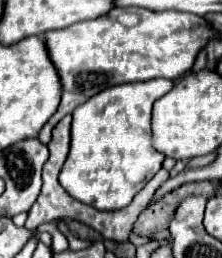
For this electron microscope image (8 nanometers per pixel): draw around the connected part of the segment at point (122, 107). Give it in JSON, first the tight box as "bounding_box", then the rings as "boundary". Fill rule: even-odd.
{"bounding_box":[59,78,173,210],"boundary":[[[163,78],[119,84],[75,108],[71,114],[71,150],[59,174],[61,186],[75,200],[97,210],[125,208],[149,178],[161,170],[165,156],[151,146],[151,108],[173,86],[173,80]]]}

